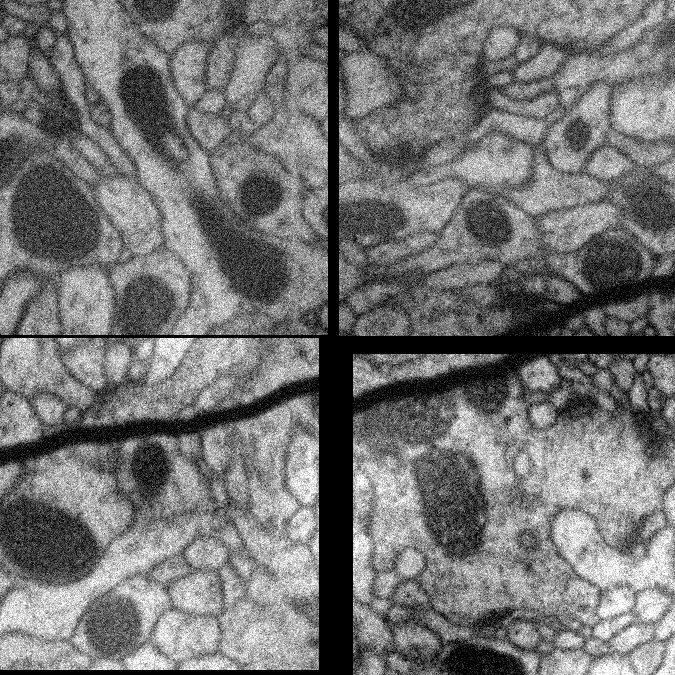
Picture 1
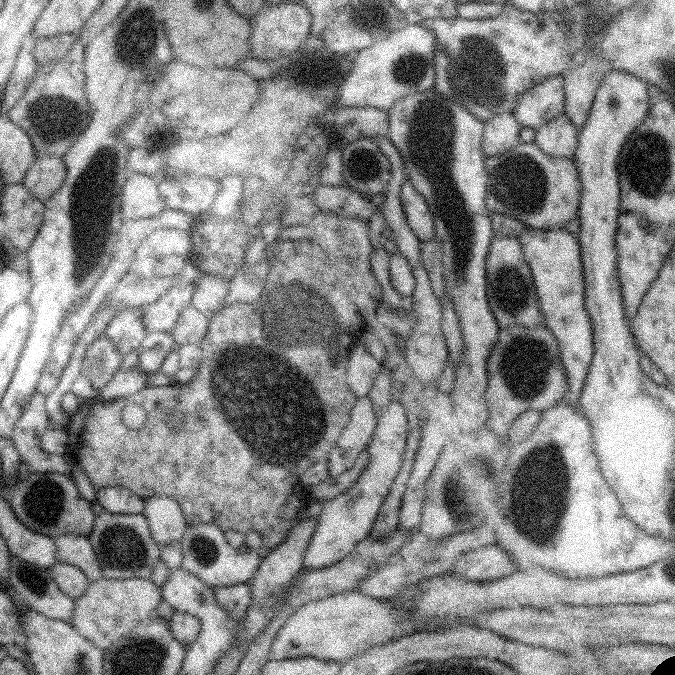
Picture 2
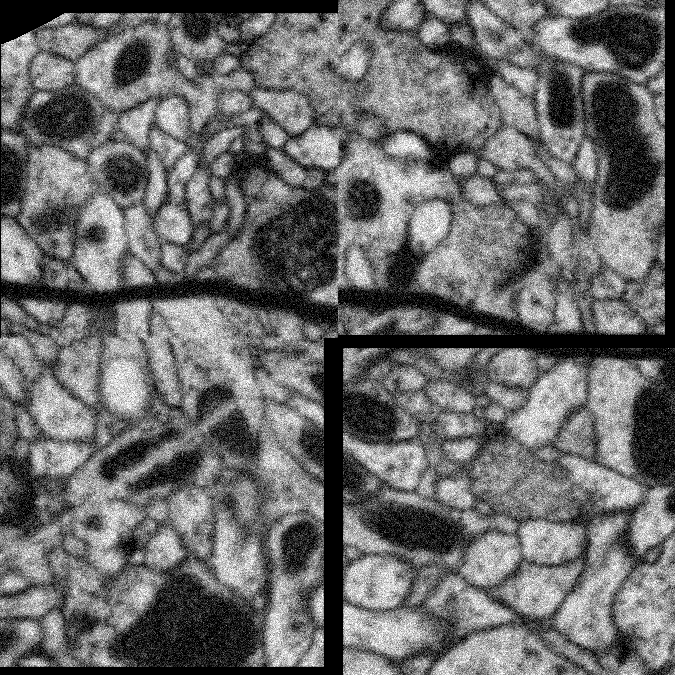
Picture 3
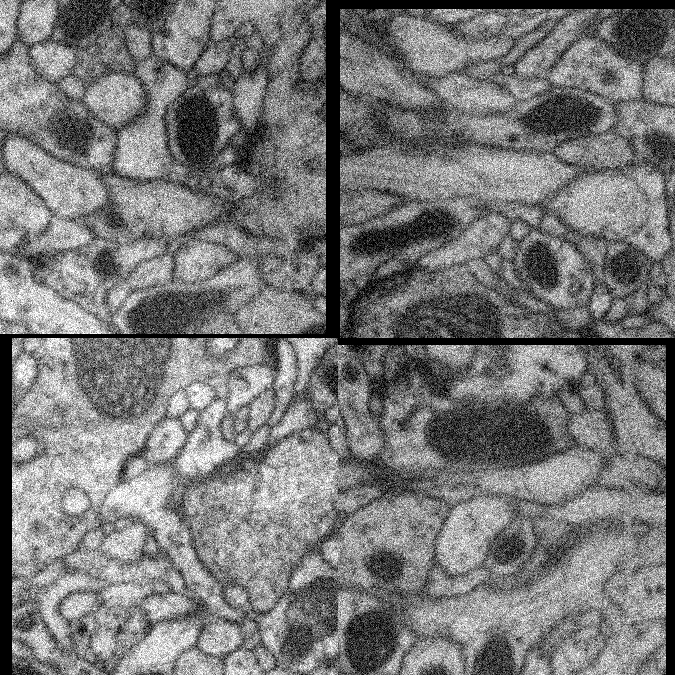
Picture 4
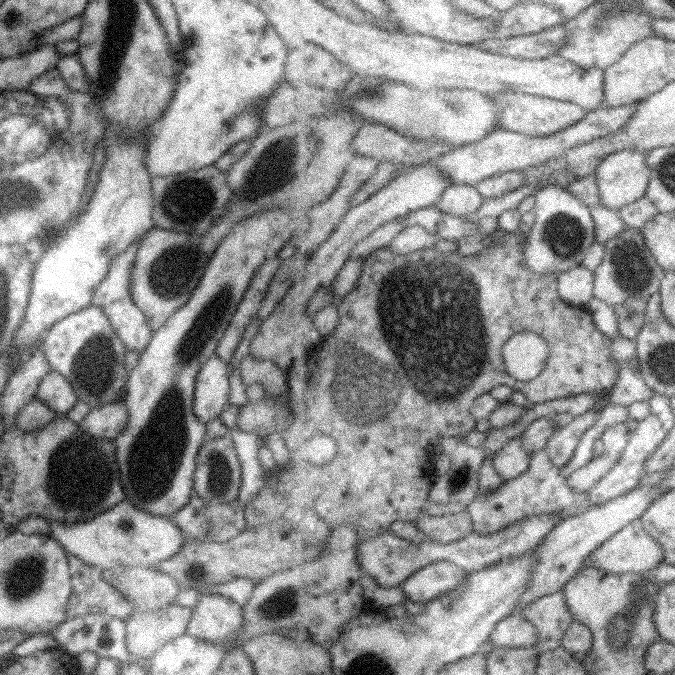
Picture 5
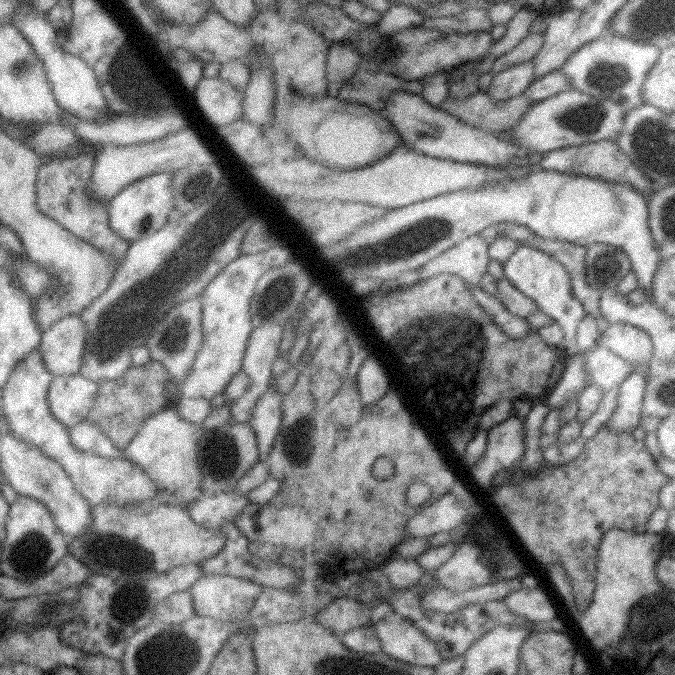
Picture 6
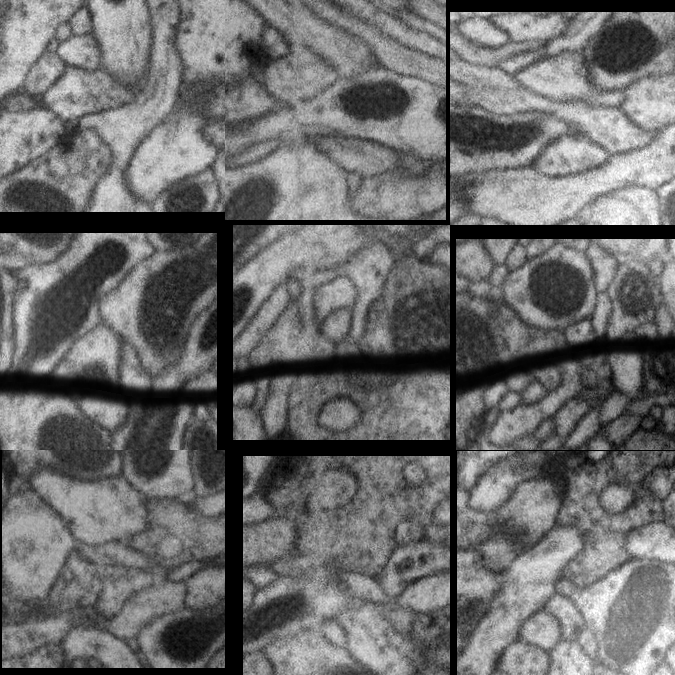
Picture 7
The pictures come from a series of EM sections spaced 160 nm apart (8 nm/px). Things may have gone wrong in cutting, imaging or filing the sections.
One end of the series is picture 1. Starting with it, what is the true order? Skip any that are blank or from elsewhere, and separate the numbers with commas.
1, 3, 6, 4, 7, 5, 2

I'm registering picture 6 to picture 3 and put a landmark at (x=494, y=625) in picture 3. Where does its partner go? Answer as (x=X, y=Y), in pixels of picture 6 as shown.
(x=21, y=315)

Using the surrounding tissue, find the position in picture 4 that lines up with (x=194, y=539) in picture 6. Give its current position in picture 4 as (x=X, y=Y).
(x=173, y=205)

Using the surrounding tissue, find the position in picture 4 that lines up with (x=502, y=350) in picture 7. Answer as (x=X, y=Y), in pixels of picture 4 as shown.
(x=497, y=318)

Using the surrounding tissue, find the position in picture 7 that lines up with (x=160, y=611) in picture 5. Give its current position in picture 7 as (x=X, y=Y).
(x=161, y=591)

